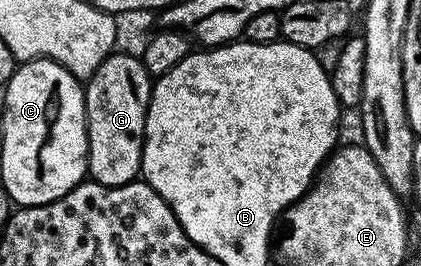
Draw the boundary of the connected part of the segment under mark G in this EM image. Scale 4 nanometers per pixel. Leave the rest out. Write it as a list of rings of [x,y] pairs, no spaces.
[[[114,51],[85,82],[86,168],[91,181],[116,187],[127,185],[142,171],[142,144],[146,138],[146,112],[150,106],[152,78],[141,56]]]

